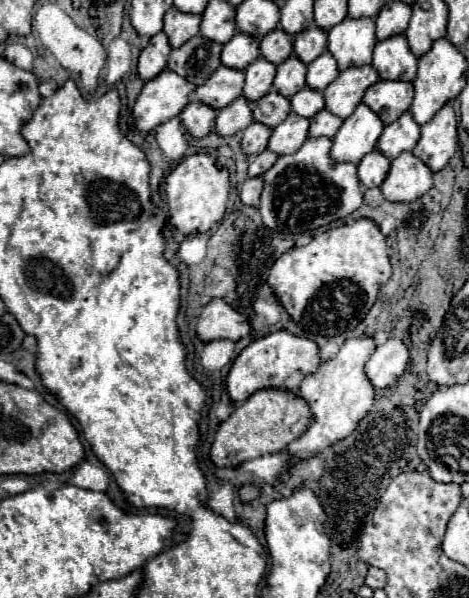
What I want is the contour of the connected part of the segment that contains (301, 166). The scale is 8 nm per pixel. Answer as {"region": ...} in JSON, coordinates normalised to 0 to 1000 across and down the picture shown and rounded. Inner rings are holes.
{"region":[[[655,232],[633,256],[599,259],[591,266],[591,273],[561,293],[565,313],[557,323],[552,356],[557,356],[561,373],[574,383],[586,383],[586,386],[612,390],[612,393],[638,393],[638,390],[701,376],[727,363],[748,360],[757,349],[765,349],[774,319],[770,319],[770,306],[761,299],[761,276],[710,269],[701,263],[701,249],[706,249],[706,232]]]}

